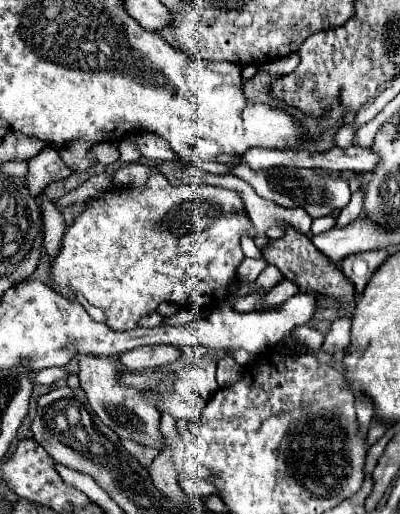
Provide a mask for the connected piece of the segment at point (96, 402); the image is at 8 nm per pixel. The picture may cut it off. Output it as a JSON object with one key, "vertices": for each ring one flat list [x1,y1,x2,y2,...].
{"vertices":[[79,354,77,358,79,358,81,388,87,394,91,410,101,418,101,422,109,426,113,432,117,432,117,436,121,438,127,438,145,446,163,448,163,436,159,434,159,418,161,418,159,410,153,404,145,402,145,398,137,388,131,388,119,382,119,368,111,360,95,354]]}

